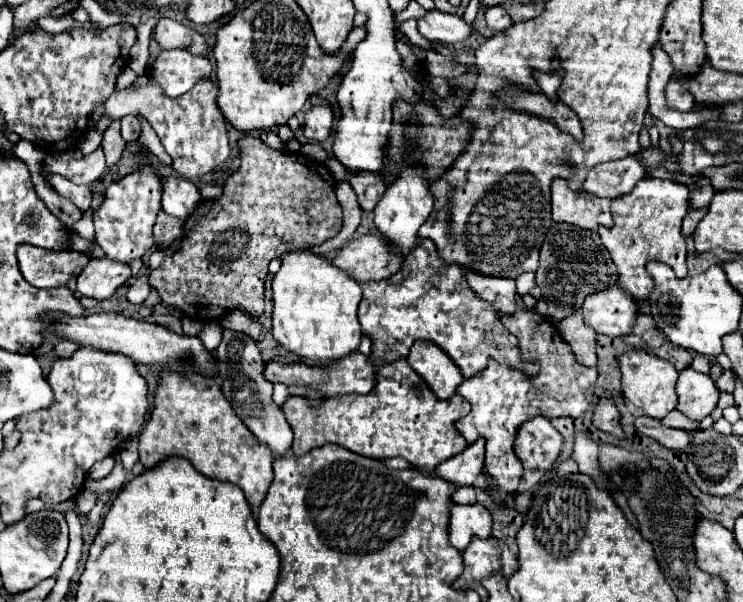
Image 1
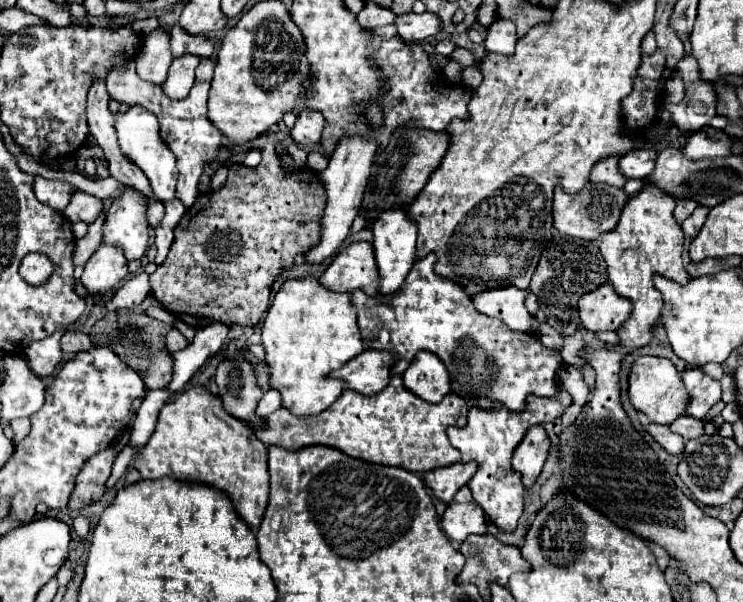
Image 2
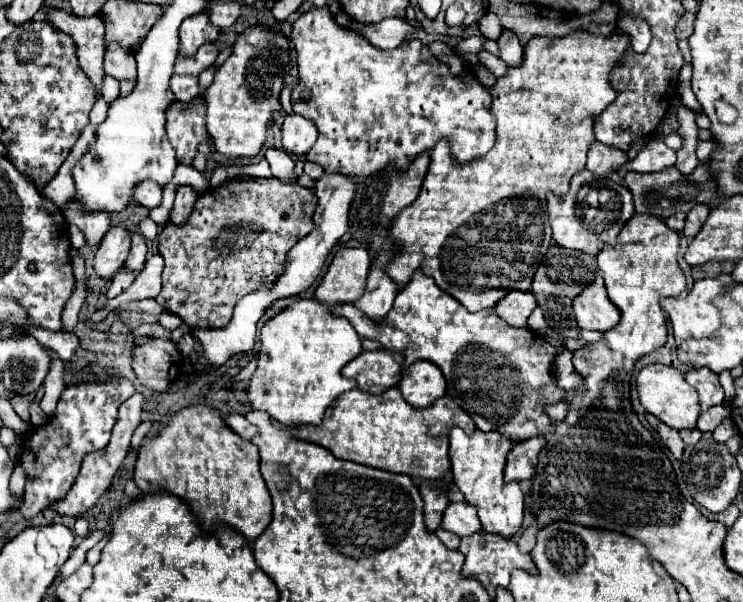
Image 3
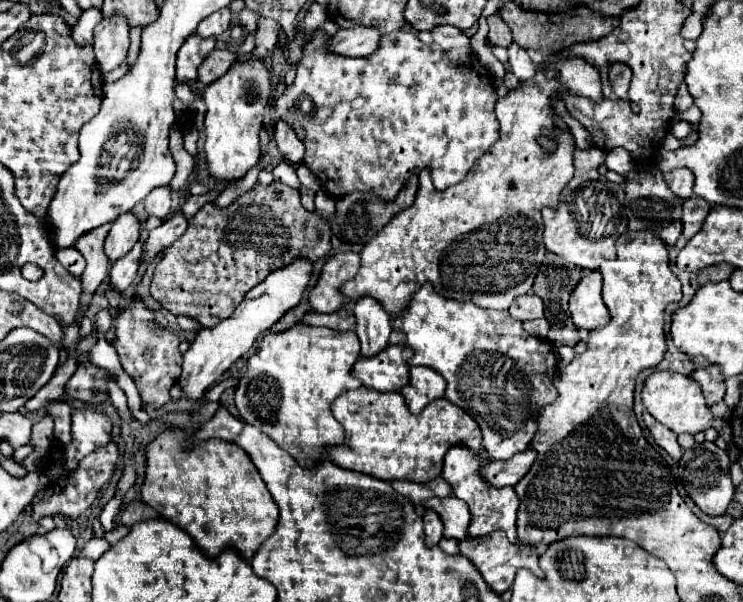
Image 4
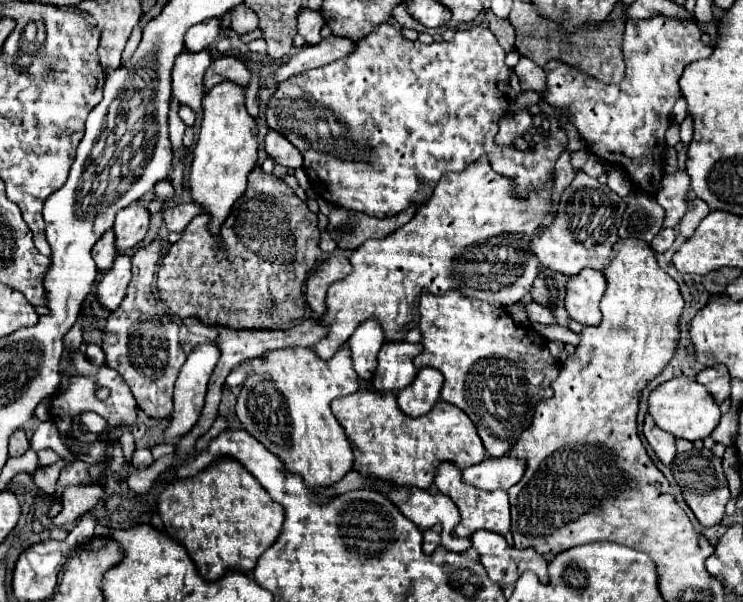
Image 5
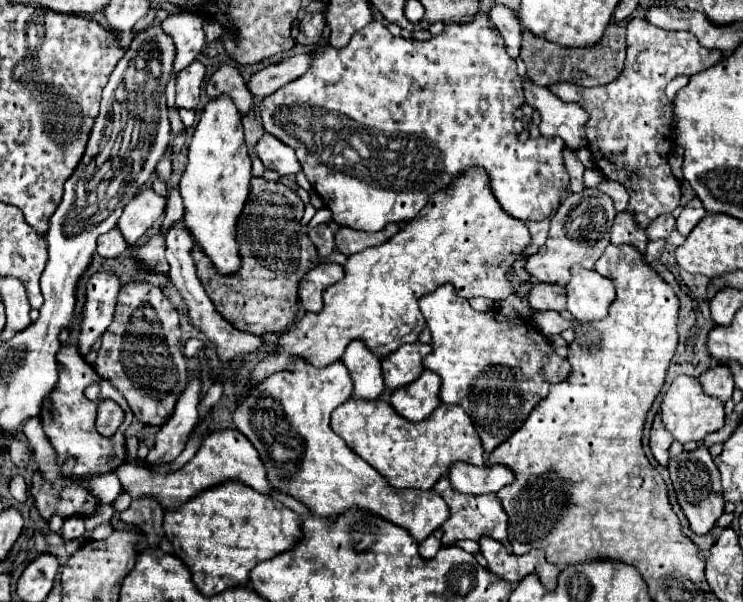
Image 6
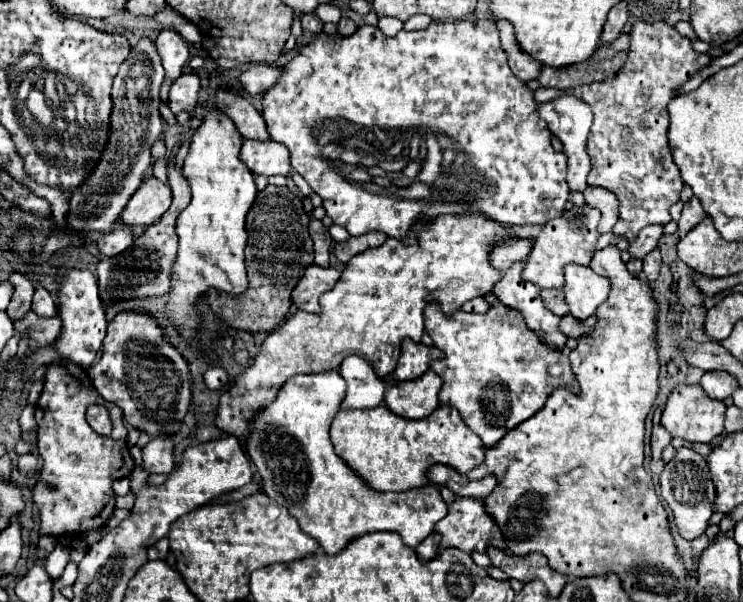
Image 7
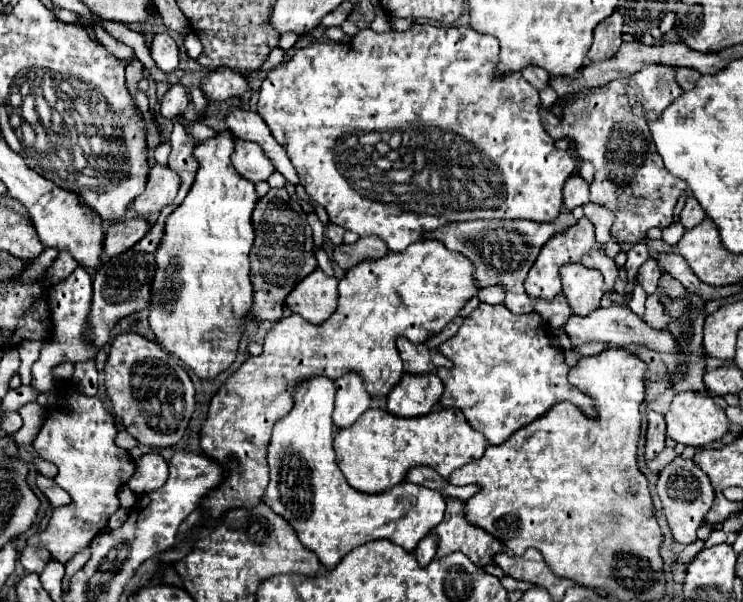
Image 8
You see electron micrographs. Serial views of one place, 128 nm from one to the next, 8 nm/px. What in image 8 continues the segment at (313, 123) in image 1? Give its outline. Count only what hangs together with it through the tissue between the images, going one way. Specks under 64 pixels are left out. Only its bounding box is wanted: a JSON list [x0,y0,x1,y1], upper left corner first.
[232,140,274,184]

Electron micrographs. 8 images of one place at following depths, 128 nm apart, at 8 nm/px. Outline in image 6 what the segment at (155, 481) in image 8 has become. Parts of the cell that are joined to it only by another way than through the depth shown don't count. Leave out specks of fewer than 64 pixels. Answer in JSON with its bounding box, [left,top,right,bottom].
[146,374,200,466]

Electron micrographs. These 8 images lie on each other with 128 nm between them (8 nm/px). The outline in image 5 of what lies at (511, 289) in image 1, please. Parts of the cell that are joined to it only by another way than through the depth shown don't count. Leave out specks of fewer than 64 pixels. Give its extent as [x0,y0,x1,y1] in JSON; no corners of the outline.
[524,302,556,326]

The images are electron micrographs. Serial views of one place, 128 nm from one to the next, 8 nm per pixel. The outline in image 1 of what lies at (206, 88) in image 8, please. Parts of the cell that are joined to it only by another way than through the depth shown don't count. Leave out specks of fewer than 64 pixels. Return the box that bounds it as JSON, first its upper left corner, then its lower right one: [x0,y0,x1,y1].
[416,10,472,46]

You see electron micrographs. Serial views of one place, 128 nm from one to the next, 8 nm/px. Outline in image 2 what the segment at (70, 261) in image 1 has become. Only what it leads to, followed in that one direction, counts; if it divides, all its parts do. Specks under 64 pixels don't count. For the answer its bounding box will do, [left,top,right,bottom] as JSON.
[20,254,52,284]

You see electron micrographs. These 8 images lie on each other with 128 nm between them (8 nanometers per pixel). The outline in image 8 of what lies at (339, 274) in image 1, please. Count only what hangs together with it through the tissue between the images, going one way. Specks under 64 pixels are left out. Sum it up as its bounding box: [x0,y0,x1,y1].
[264,376,444,568]

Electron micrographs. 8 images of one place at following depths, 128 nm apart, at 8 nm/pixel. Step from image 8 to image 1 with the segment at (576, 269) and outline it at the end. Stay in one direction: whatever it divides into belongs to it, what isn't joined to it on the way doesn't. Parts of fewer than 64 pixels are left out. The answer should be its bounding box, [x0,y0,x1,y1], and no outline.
[582,286,638,336]

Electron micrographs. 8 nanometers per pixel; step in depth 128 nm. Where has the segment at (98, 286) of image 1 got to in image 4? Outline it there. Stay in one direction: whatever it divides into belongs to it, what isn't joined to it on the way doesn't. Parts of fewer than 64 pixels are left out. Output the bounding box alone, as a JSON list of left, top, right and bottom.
[106,212,140,262]

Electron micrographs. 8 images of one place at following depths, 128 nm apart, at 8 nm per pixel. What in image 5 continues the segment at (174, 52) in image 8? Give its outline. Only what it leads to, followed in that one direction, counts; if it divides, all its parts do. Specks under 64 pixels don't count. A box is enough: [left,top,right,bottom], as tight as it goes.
[170,20,220,148]

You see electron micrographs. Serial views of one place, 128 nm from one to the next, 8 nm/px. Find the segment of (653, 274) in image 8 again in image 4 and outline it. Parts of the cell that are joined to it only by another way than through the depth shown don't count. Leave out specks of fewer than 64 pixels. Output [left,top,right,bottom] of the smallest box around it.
[660,222,682,246]

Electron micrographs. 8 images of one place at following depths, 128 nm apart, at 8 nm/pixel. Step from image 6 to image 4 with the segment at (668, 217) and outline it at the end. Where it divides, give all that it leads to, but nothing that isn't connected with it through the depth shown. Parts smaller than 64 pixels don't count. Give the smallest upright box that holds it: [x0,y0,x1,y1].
[662,168,694,200]

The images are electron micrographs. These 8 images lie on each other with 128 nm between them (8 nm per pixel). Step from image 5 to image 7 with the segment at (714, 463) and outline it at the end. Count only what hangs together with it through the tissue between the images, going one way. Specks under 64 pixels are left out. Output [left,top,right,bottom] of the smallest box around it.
[660,448,716,540]

